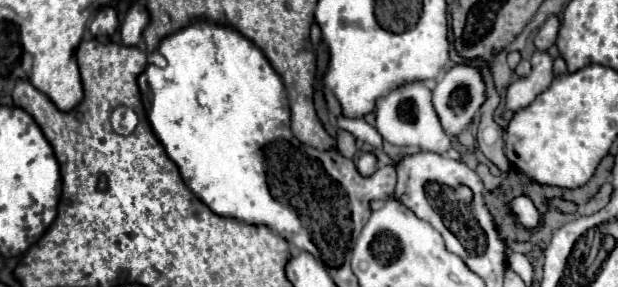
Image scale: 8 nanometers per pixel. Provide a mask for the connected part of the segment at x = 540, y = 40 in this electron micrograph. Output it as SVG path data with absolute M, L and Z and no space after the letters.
M550 16L538 30L536 38L534 38L534 46L538 52L546 52L554 42L556 42L556 36L558 36L558 28L560 28L560 20L558 16Z

